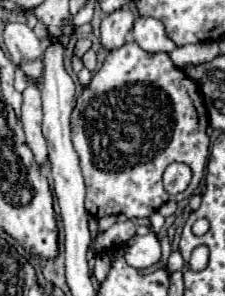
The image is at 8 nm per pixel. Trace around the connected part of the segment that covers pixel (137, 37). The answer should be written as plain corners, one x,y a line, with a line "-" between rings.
136,17
132,35
134,41
148,53
160,53
160,51
166,53
174,49
174,43
166,37
164,25
152,17

